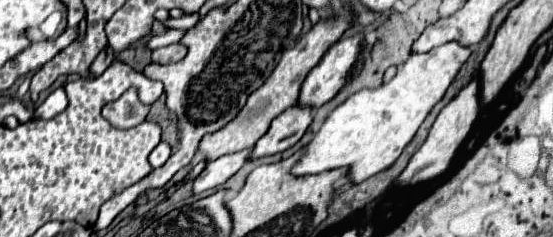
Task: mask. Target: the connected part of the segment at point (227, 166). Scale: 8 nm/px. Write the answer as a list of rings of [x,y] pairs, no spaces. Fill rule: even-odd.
[[[242,150],[242,152],[226,154],[222,158],[218,158],[218,160],[208,162],[208,166],[204,168],[204,172],[194,182],[194,192],[200,194],[204,190],[222,186],[228,178],[232,178],[244,166],[244,162],[248,158],[250,158],[250,150]]]

